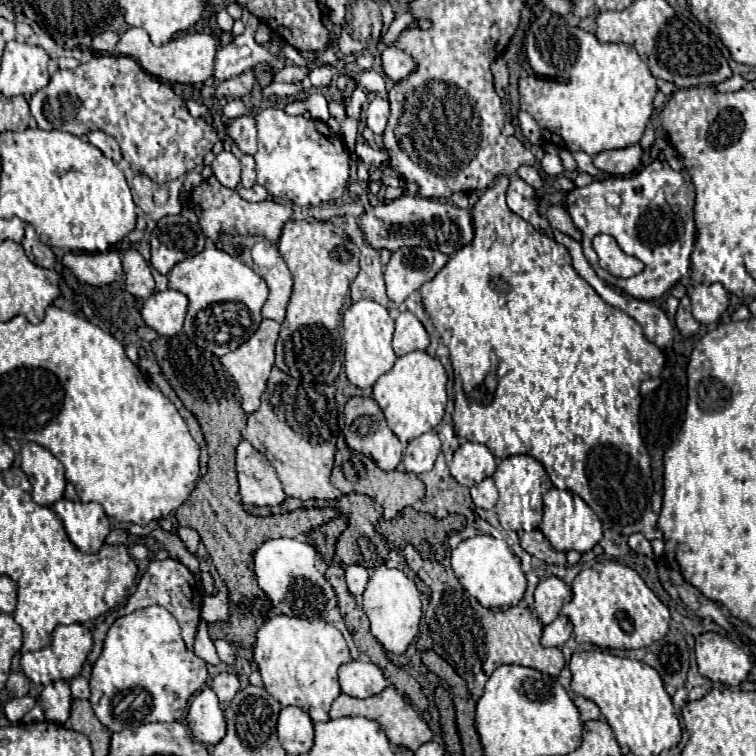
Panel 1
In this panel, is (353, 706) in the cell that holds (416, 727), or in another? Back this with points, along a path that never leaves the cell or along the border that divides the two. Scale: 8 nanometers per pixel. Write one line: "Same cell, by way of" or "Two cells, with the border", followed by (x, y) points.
Same cell, by way of (415, 722)

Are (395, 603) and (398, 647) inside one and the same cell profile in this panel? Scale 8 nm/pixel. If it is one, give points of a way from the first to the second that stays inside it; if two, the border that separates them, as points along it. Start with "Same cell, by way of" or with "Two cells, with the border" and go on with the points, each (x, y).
Same cell, by way of (395, 625)

